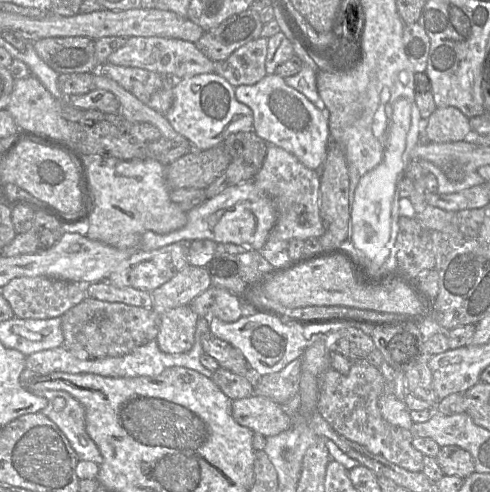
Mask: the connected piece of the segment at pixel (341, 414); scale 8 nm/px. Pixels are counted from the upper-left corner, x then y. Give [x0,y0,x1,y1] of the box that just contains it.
[318,358,424,472]

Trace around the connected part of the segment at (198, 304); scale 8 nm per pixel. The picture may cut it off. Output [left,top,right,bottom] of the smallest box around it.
[189,287,242,323]

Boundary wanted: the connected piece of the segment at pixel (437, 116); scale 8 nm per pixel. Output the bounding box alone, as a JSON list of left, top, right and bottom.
[426,106,471,143]

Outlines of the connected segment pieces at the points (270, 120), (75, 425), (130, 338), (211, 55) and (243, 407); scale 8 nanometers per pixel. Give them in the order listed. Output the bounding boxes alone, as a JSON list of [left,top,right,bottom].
[[235,74,329,171],[30,389,103,465],[61,297,161,360],[195,9,263,61],[232,396,291,437]]

